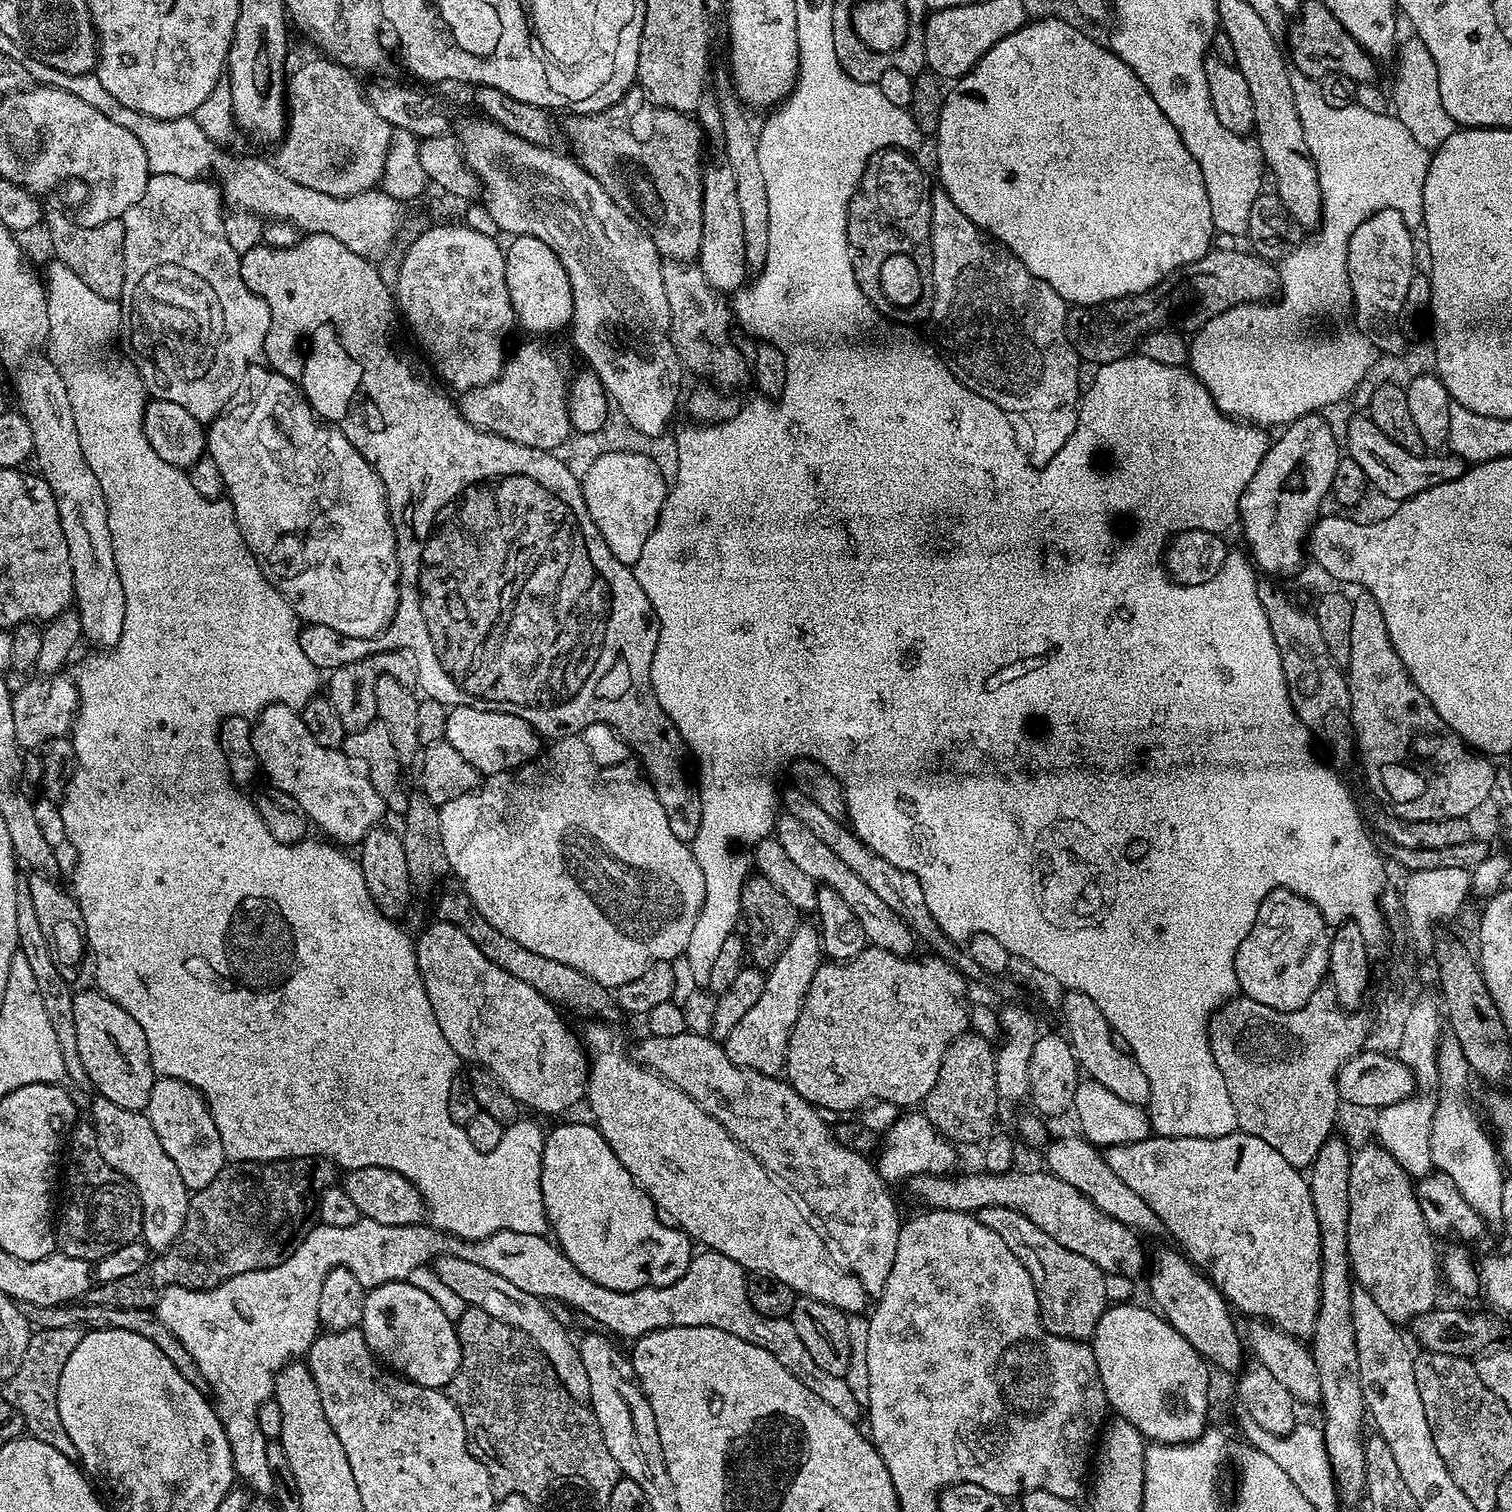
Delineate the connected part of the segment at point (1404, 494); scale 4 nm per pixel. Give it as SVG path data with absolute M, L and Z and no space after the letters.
M1360 414L1349 422L1346 452L1354 458L1354 462L1358 462L1358 466L1362 466L1369 485L1375 491L1377 488L1382 495L1389 496L1392 502L1408 500L1422 494L1422 490L1430 490L1442 482L1450 482L1466 470L1464 459L1455 454L1440 457L1440 454L1417 454L1402 450L1402 446L1386 438L1386 434L1382 434L1382 430L1378 430L1378 426L1374 426L1374 422L1366 414Z

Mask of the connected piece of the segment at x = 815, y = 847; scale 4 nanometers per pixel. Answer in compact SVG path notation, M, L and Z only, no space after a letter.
M788 813L780 816L774 824L774 836L790 858L790 862L794 862L794 866L798 866L798 870L802 870L802 874L806 874L811 880L842 894L842 898L853 911L854 918L858 918L858 926L862 926L871 947L911 957L915 953L912 951L915 950L916 944L918 945L918 940L908 923L894 910L890 910L890 906L886 906L886 902L882 902L882 898L878 898L878 894L874 894L874 890L870 890L870 886L866 886L866 882L862 882L862 878L858 878L858 874L854 874L854 870L850 870L846 862L842 862L842 858L838 858L800 820Z

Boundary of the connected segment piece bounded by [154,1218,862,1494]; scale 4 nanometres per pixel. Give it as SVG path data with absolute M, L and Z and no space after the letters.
M363 1218L354 1222L354 1226L326 1226L317 1223L315 1227L312 1229L309 1227L303 1233L299 1243L285 1255L278 1266L259 1268L253 1272L232 1276L213 1288L186 1288L183 1284L170 1284L161 1291L164 1293L157 1298L154 1306L157 1320L160 1320L166 1330L170 1330L170 1334L186 1350L186 1354L190 1354L195 1371L197 1373L200 1371L201 1378L212 1387L210 1396L214 1401L216 1417L224 1424L237 1477L241 1481L244 1479L253 1493L268 1494L272 1484L274 1485L272 1471L264 1457L268 1440L260 1429L260 1404L266 1403L267 1400L269 1403L273 1399L274 1374L295 1357L292 1356L295 1352L303 1353L311 1346L321 1331L316 1292L322 1294L320 1276L326 1276L331 1268L350 1270L350 1274L358 1278L364 1289L371 1290L380 1284L389 1284L395 1280L407 1281L412 1270L418 1270L419 1267L435 1261L437 1256L447 1254L466 1258L470 1262L478 1262L478 1266L486 1266L486 1270L499 1274L512 1285L526 1290L526 1294L539 1296L545 1302L561 1300L562 1303L577 1308L582 1315L589 1316L594 1323L609 1328L616 1336L635 1338L663 1328L714 1326L718 1330L726 1330L726 1334L735 1334L738 1338L754 1342L762 1346L762 1350L770 1350L770 1354L774 1354L774 1358L778 1358L778 1362L782 1362L786 1370L790 1370L803 1384L810 1386L810 1390L814 1390L814 1394L818 1394L822 1402L834 1406L834 1410L838 1410L838 1414L842 1414L847 1420L855 1421L859 1412L861 1415L861 1405L850 1392L844 1377L835 1376L814 1366L814 1358L806 1354L806 1346L802 1346L791 1319L782 1316L763 1316L758 1314L758 1310L754 1310L754 1306L750 1306L746 1269L738 1262L726 1258L726 1254L721 1252L704 1250L701 1251L701 1256L700 1253L693 1255L686 1274L682 1274L682 1278L678 1278L678 1282L670 1286L619 1292L606 1290L606 1286L598 1286L596 1282L590 1282L590 1278L579 1272L574 1262L570 1262L570 1258L566 1258L547 1235L518 1234L514 1230L504 1230L481 1240L457 1240L447 1232L437 1232L435 1228L424 1222L411 1226L386 1226Z

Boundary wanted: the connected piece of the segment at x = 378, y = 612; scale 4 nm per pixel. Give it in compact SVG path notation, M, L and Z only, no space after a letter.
M260 362L249 364L242 385L244 401L241 404L233 403L207 425L207 455L211 456L222 474L227 499L231 503L232 512L236 515L236 525L240 527L240 533L248 543L252 557L258 562L261 574L284 595L286 602L296 611L297 617L305 625L330 626L330 630L338 630L338 634L343 636L375 638L388 627L400 601L400 563L396 557L396 532L392 528L388 499L382 482L375 470L368 465L366 458L362 458L362 454L358 454L358 450L350 446L350 442L340 433L339 428L329 426L318 419L316 413L312 411L307 396L293 381L292 385L282 373L267 372L262 365L263 363Z

